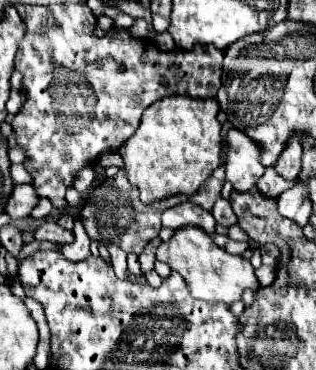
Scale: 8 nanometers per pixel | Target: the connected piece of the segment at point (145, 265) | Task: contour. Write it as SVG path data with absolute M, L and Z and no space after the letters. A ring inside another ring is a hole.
M149 242L149 244L145 246L145 250L139 254L139 264L141 264L141 270L143 270L143 272L153 270L153 264L155 264L155 250L157 250L157 246L155 246L153 242Z

